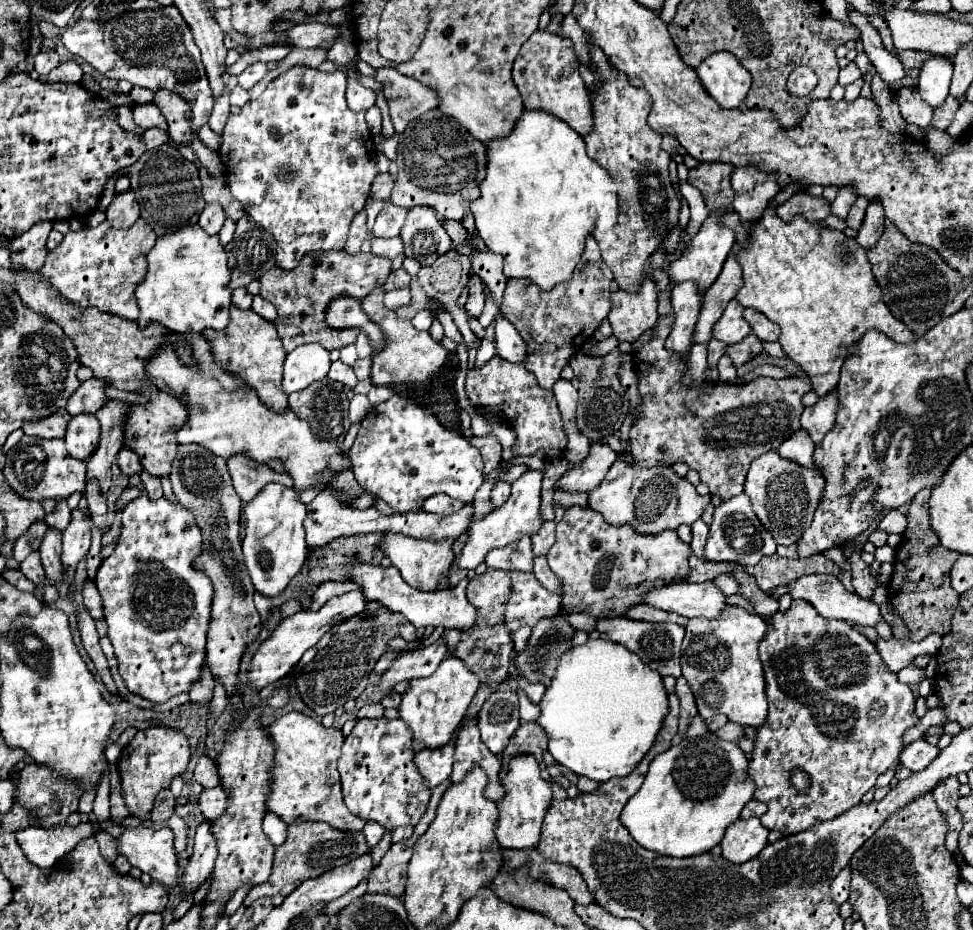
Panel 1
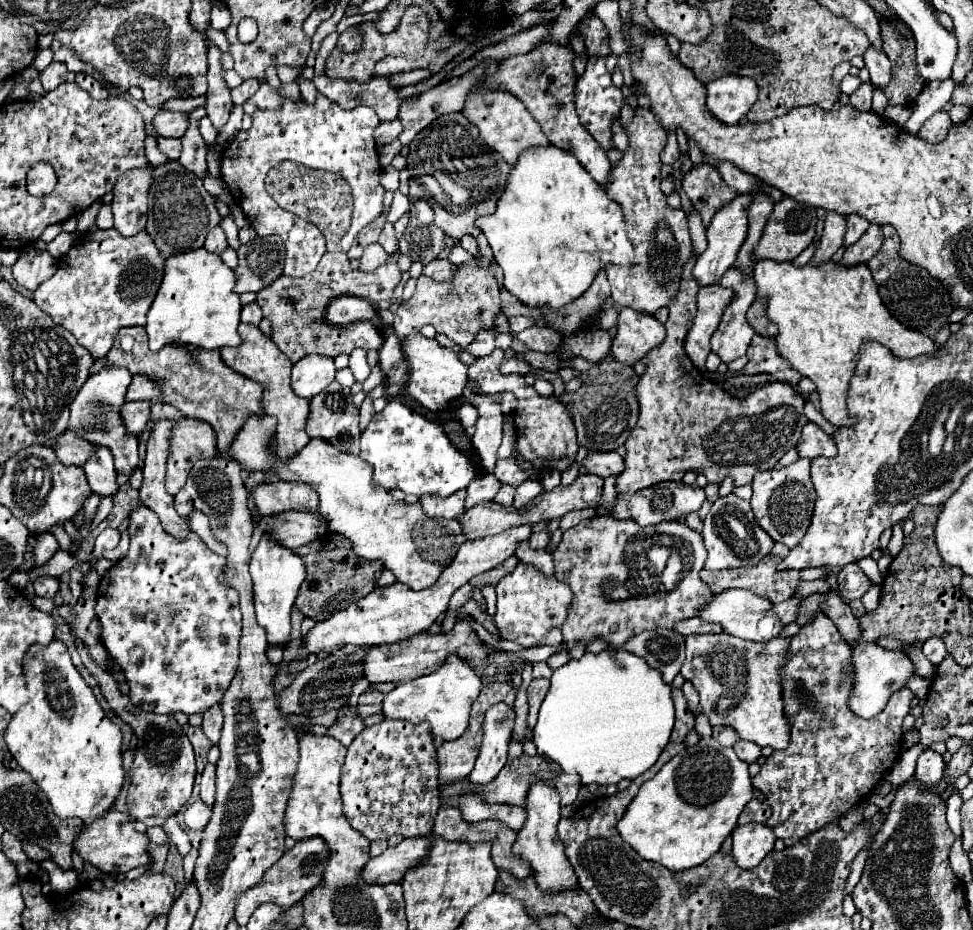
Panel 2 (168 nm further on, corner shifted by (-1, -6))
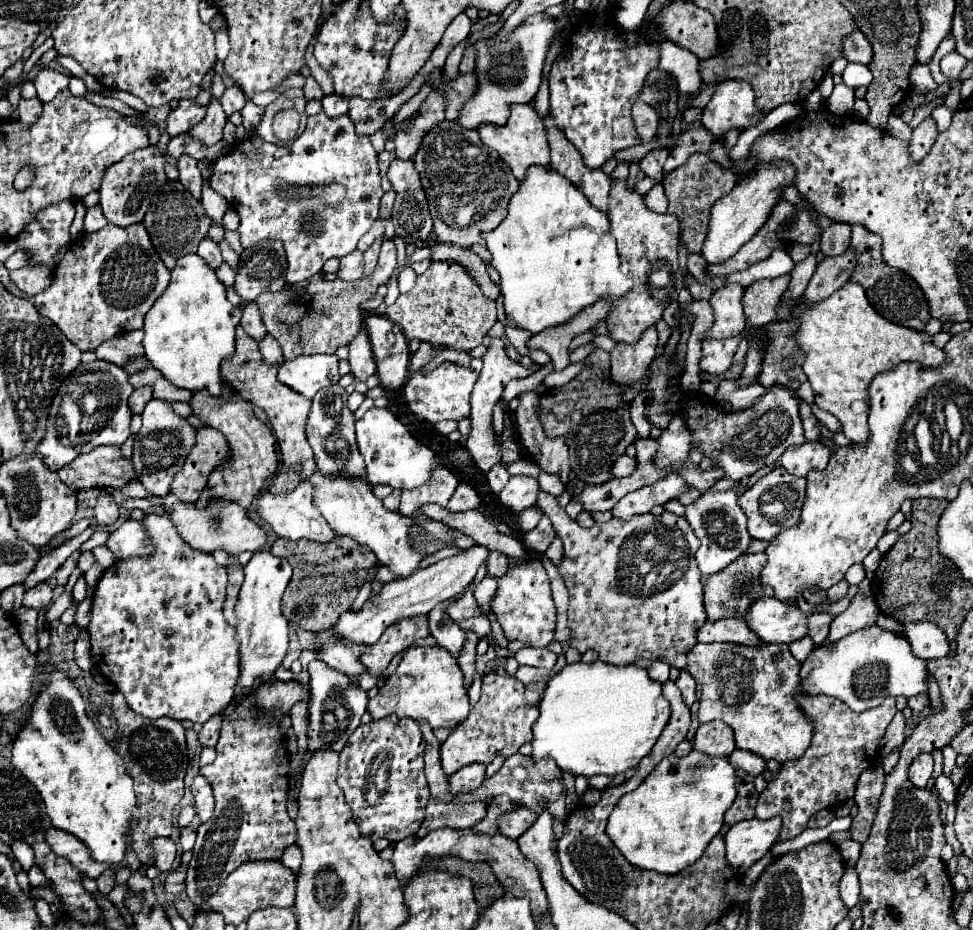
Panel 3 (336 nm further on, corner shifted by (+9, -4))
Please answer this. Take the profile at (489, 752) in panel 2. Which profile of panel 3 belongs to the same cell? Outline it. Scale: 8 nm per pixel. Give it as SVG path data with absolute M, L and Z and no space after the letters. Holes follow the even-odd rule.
M467 765L449 777L449 791L453 795L465 795L481 787L485 781L485 765Z

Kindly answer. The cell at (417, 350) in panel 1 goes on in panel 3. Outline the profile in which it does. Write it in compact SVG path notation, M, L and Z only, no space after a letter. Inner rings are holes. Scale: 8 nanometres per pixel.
M443 363L429 375L423 375L421 371L417 371L415 377L411 377L403 389L405 401L409 409L427 423L439 423L447 419L461 421L471 415L471 391L477 377L479 375L475 371L455 365L455 363Z

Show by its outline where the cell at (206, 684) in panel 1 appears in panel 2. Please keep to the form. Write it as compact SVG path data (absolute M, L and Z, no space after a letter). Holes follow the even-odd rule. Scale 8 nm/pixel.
M213 705L205 711L203 715L203 723L201 723L201 729L205 731L205 735L209 737L211 743L217 743L219 741L219 735L221 735L221 725L223 725L223 715L221 715L221 707L219 705Z

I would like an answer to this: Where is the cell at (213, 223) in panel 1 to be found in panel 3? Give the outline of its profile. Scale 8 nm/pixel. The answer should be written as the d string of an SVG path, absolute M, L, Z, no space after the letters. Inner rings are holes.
M207 239L207 241L201 241L201 245L199 245L199 249L197 249L197 255L215 271L215 269L219 269L219 265L223 263L223 259L221 259L221 251L219 251L219 245L217 243L213 243L211 239Z

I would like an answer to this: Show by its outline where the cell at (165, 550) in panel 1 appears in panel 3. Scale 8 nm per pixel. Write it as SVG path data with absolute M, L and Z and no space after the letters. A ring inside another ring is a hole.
M147 515L143 521L145 529L149 531L151 539L157 543L157 551L155 557L151 557L151 561L141 561L141 559L131 559L131 561L115 561L113 567L109 567L103 577L97 583L95 589L95 597L93 597L93 609L91 609L91 623L87 627L87 633L91 637L91 649L93 649L93 661L95 667L99 669L99 673L109 679L117 691L121 691L127 699L127 703L131 705L131 709L135 709L135 713L143 715L143 717L151 717L151 719L159 719L159 717L169 717L175 721L193 721L193 723L205 723L211 715L217 715L221 709L225 709L231 701L233 701L233 689L235 689L235 677L239 675L237 669L237 645L235 645L235 633L233 627L227 625L225 617L223 617L223 603L225 603L225 585L227 585L227 571L215 563L211 553L201 553L193 547L189 547L183 537L177 533L175 525L161 515Z

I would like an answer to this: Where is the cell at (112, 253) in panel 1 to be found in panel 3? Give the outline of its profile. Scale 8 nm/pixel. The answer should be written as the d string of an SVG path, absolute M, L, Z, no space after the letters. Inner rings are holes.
M107 223L101 231L85 233L73 243L53 271L51 287L35 295L35 307L81 351L95 351L107 339L141 329L147 311L163 295L169 279L171 273L159 261L143 223L129 227Z

